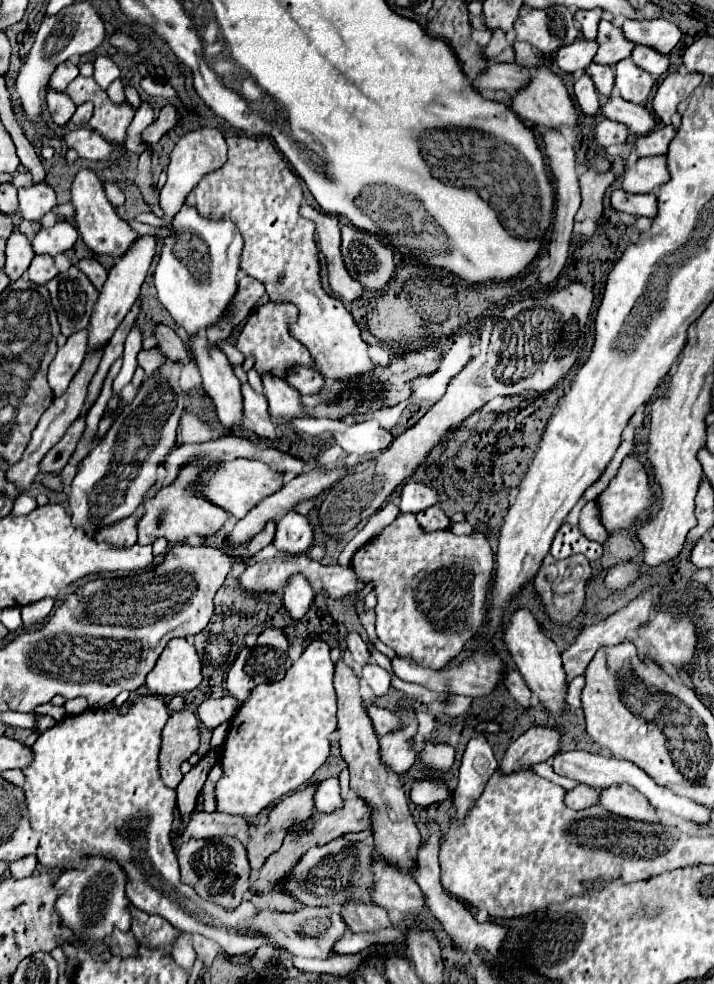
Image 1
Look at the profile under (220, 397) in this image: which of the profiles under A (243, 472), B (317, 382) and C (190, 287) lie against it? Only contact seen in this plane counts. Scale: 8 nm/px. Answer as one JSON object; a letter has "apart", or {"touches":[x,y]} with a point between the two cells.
{"A":"apart","B":"apart","C":{"touches":[198,334]}}

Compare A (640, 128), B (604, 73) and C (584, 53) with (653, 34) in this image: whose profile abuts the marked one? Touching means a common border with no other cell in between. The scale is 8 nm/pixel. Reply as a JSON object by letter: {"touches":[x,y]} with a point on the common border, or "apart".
{"A":"apart","B":"apart","C":"apart"}

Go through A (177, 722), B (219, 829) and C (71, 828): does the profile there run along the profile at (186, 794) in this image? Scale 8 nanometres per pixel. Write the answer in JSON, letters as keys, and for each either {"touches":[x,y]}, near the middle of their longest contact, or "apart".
{"A":{"touches":[179,782]},"B":{"touches":[188,820]},"C":{"touches":[176,798]}}

